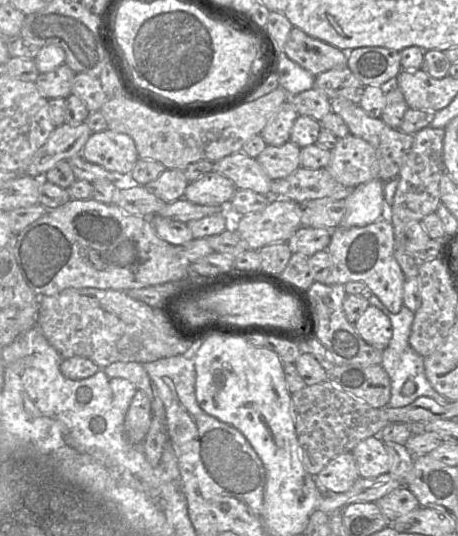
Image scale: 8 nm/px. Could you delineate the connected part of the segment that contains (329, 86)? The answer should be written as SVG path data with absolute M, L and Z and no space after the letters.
M333 68L315 76L315 88L329 99L345 98L360 103L365 86L347 68Z

